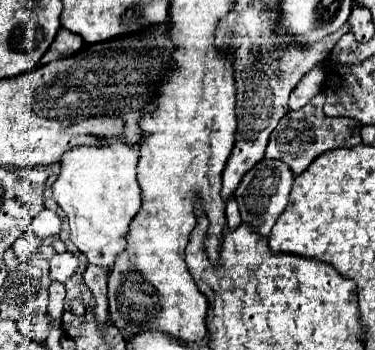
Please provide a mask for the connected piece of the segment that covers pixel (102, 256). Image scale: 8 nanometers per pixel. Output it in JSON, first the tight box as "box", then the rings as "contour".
{"box":[51,140,141,268],"contour":[[[123,140],[89,148],[71,148],[61,156],[61,172],[51,186],[53,198],[67,214],[73,244],[91,264],[111,268],[117,254],[125,250],[125,234],[141,208],[137,160],[139,150]]]}

